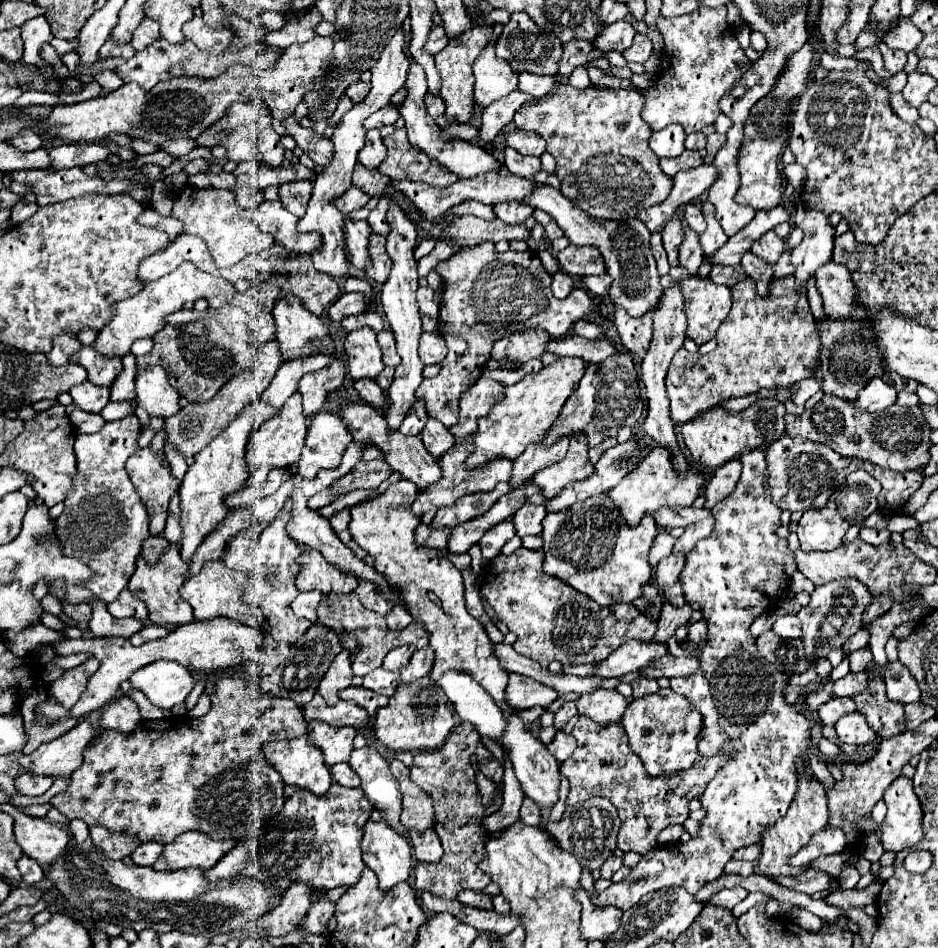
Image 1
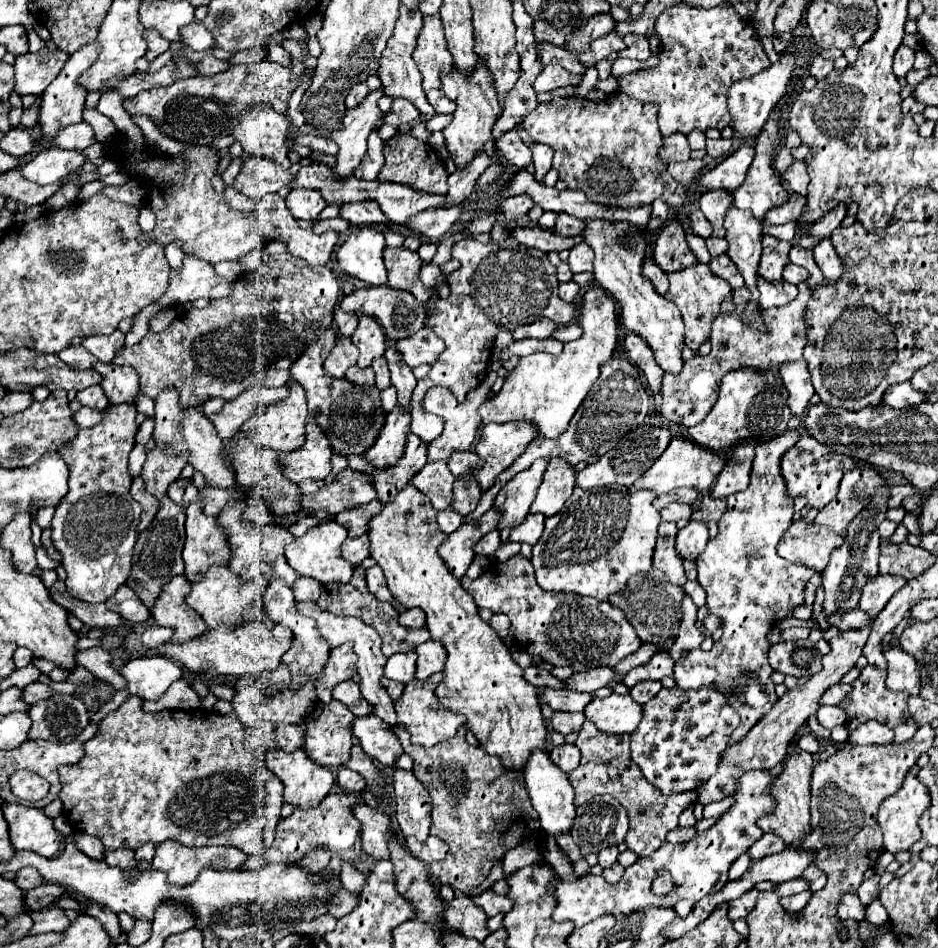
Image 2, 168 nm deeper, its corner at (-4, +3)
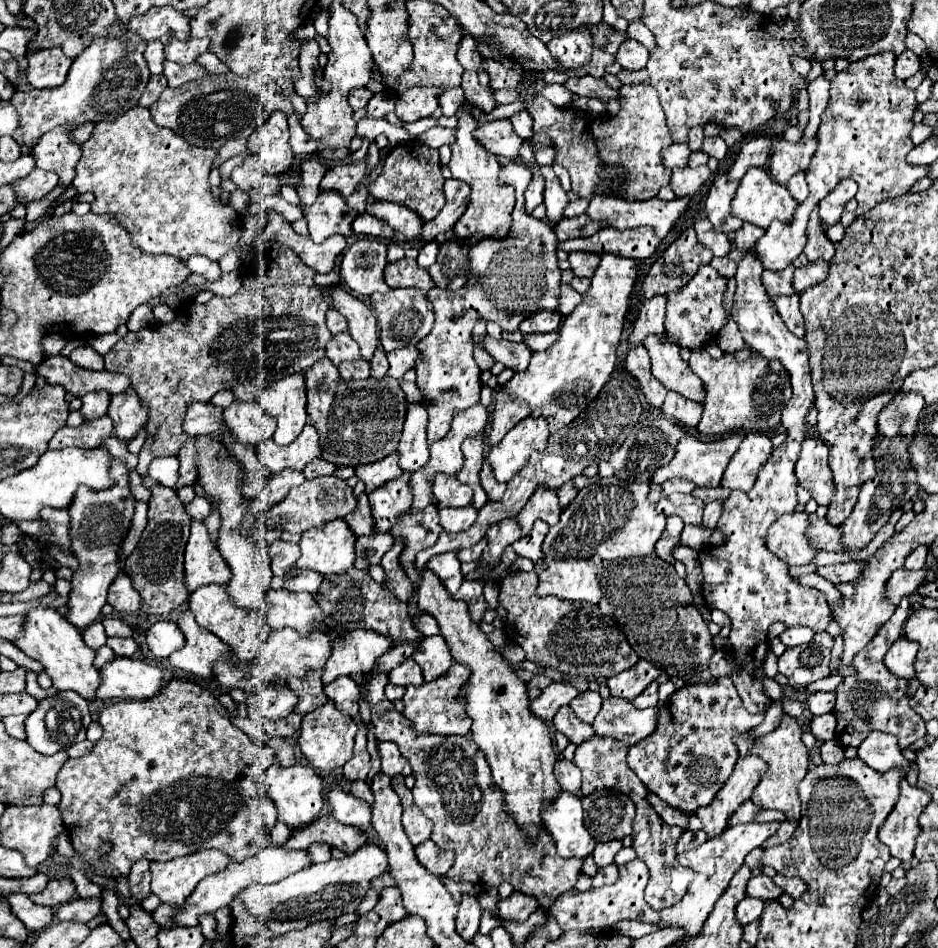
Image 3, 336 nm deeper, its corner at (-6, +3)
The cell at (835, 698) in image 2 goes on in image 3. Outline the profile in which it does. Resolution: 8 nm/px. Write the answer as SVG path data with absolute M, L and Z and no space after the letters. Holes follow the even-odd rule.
M814 693L808 697L806 703L808 703L808 711L812 715L824 715L834 709L834 701L836 701L834 693Z

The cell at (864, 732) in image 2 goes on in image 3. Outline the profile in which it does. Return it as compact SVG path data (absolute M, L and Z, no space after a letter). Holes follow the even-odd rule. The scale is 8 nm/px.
M872 731L864 739L864 743L858 747L858 757L878 773L900 769L904 775L908 775L910 771L910 761L906 761L906 757L902 755L898 739L882 731Z

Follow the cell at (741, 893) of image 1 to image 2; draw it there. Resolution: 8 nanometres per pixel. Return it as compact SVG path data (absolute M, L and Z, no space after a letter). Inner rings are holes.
M752 889L752 891L746 891L744 895L740 895L740 899L732 899L732 903L728 903L728 917L734 921L738 917L746 917L752 907L756 905L756 897L758 897L758 891Z

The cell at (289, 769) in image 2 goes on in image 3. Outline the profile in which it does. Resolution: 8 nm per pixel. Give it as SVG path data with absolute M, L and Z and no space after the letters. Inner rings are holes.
M300 763L288 769L280 765L272 765L264 775L264 783L266 783L266 797L278 809L278 821L286 823L288 829L304 827L320 815L320 809L324 805L324 795L326 795L326 779L320 777L312 767L304 767Z

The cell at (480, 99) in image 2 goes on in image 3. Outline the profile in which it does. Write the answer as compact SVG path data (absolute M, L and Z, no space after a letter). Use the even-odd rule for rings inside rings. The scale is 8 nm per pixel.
M458 111L458 117L460 117L460 121L456 127L456 143L450 145L452 161L448 167L450 167L454 179L460 179L470 185L470 201L468 201L464 215L454 225L454 235L458 239L470 239L480 233L482 239L506 239L508 231L510 231L512 209L514 209L514 189L498 185L500 163L496 161L496 157L492 153L488 153L474 139L474 129L478 127L474 117L464 111Z

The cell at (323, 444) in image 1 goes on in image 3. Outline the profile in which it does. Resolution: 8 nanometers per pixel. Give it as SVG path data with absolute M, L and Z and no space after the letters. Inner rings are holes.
M306 423L302 433L294 439L294 443L280 447L276 445L272 439L264 439L258 447L256 453L262 461L262 465L270 471L270 473L280 473L284 469L294 469L294 471L302 471L306 463L310 463L312 459L316 459L320 455L322 447L318 443L318 433L314 429L314 425Z

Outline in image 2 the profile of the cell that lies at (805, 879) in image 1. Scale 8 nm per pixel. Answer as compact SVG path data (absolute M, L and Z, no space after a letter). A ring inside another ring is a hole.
M798 877L798 879L784 881L784 883L768 883L768 881L764 881L764 883L758 883L756 889L758 889L758 891L762 891L762 889L772 889L772 891L776 891L780 897L784 897L784 895L796 895L796 893L808 891L810 885L808 885L806 879Z

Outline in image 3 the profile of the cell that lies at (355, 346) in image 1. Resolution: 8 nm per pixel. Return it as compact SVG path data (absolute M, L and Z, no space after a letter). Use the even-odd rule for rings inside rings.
M340 285L330 287L332 307L348 321L348 333L362 349L362 359L372 359L378 347L378 325L370 307L358 297L344 291Z

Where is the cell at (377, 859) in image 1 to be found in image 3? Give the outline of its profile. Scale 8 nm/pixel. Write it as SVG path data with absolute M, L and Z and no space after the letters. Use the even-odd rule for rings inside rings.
M334 785L328 793L326 793L326 801L330 805L330 813L334 815L334 819L338 819L340 823L346 823L346 825L354 825L354 827L360 827L360 829L368 829L372 823L372 807L342 791L338 785Z

